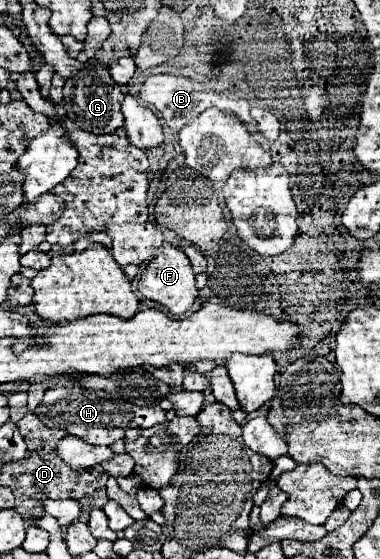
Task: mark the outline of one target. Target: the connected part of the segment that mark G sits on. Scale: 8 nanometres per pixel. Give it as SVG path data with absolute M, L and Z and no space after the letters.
M91 63L77 71L77 75L69 77L63 87L63 107L67 113L69 123L75 129L83 131L93 131L97 135L101 133L113 133L115 129L123 127L123 113L121 113L121 103L123 103L123 91L117 83L113 83L109 67L101 63Z

